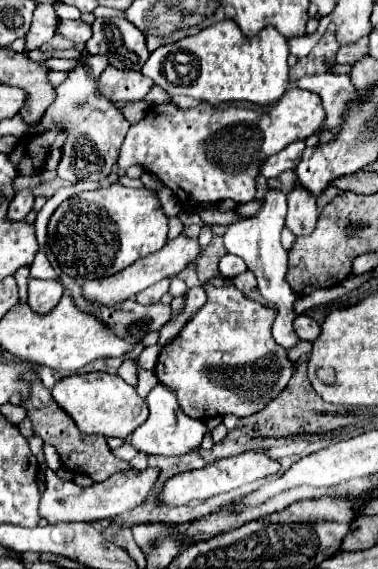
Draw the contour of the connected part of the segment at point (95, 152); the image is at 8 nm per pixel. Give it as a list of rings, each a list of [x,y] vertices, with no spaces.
[[[80,56],[78,64],[72,70],[68,70],[68,78],[54,88],[56,90],[54,104],[48,106],[40,124],[30,130],[30,134],[34,136],[44,134],[52,128],[58,128],[66,134],[66,140],[60,148],[62,158],[56,168],[62,180],[70,180],[70,182],[104,180],[116,166],[120,146],[130,128],[130,122],[124,118],[120,108],[112,100],[102,96],[96,88],[100,72],[106,66],[108,60],[104,60],[104,56]]]

